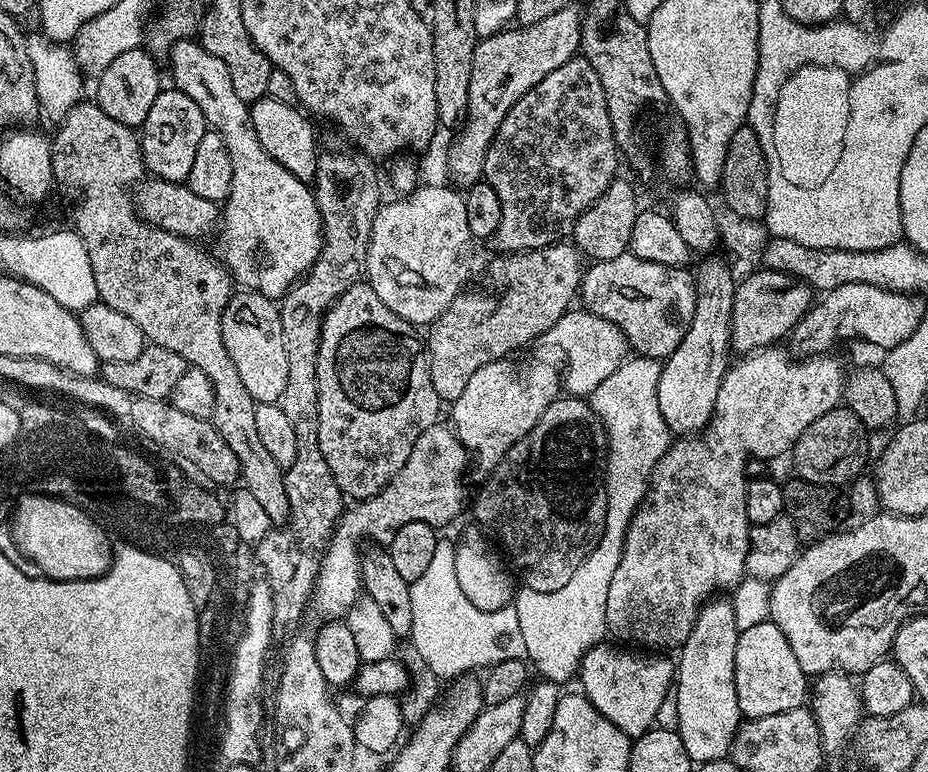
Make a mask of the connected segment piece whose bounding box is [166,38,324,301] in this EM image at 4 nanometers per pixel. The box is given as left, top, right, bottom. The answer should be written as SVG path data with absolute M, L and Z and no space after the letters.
M199 39L179 40L172 51L167 53L166 60L172 67L175 91L186 94L186 98L190 98L190 102L194 102L202 110L205 125L211 131L222 134L226 151L230 153L230 163L234 165L230 194L222 208L224 237L220 240L218 259L241 289L260 292L267 300L279 301L297 280L307 276L324 245L324 227L313 189L294 178L294 174L290 174L290 170L282 166L282 162L274 162L274 158L270 158L270 154L262 150L262 142L258 142L258 134L254 130L251 107L242 102L242 98L238 98L234 85L230 83L226 65L214 58L210 50L202 47Z

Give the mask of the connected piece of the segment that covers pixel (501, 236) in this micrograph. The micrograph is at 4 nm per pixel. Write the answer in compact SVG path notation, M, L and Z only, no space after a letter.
M583 54L574 55L565 64L558 66L558 70L550 70L550 74L546 74L546 78L542 78L542 82L538 82L538 86L534 86L529 92L522 94L522 98L518 98L518 102L514 102L514 106L510 106L506 118L502 118L502 122L490 142L486 162L484 163L486 183L494 186L494 194L498 194L498 202L502 202L502 222L498 222L498 230L490 241L491 247L496 247L495 251L500 254L519 254L555 244L563 237L560 236L563 232L564 235L571 233L576 219L593 202L598 198L602 198L604 191L611 186L613 180L617 179L616 156L618 160L616 139L612 133L612 119L608 113L608 103L606 102L602 82L598 78L598 74L594 74L594 66L590 66L590 62Z

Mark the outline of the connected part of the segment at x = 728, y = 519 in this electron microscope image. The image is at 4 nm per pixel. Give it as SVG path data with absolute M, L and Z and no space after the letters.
M773 346L762 348L759 352L747 353L743 358L740 358L737 364L735 361L729 367L728 373L722 378L722 386L718 386L718 402L714 402L714 414L703 432L677 439L668 445L666 454L660 459L656 471L652 474L652 483L648 495L644 503L640 505L640 509L634 514L634 518L626 530L626 538L622 546L622 562L618 562L618 570L614 570L614 578L610 578L610 591L606 593L606 626L609 637L617 636L617 638L612 638L623 642L625 645L639 646L644 650L679 649L686 642L686 638L690 638L690 630L694 630L694 622L706 601L717 594L724 594L734 589L745 578L744 567L748 553L748 529L750 527L746 514L746 490L748 489L749 477L744 476L744 471L748 468L748 459L751 456L757 456L760 460L772 460L775 456L782 455L783 452L784 455L791 453L792 447L796 445L798 438L806 430L806 426L810 426L810 422L822 418L822 414L838 407L844 395L846 368L843 368L835 360L835 355L825 354L793 358L787 351L785 352L780 349L780 346Z

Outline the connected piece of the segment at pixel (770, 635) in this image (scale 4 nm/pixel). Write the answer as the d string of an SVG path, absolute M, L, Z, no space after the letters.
M771 619L740 633L734 650L734 690L738 694L741 717L750 720L766 718L766 714L782 714L782 710L794 710L805 703L810 692L810 677L798 666L786 634L782 634Z

